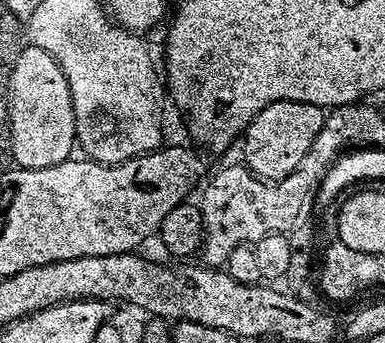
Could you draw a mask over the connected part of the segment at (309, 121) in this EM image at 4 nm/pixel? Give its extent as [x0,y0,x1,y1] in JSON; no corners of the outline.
[241,100,324,182]

